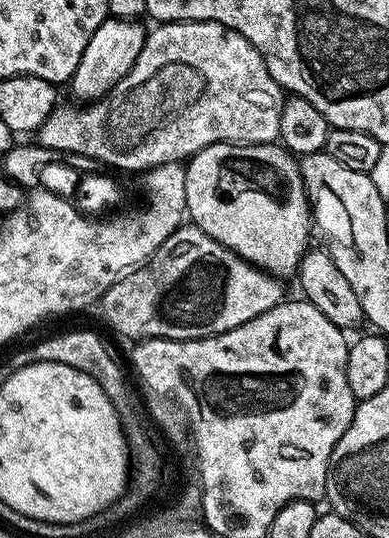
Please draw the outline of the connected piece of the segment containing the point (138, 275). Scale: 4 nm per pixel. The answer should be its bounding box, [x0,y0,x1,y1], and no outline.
[102,225,285,339]

